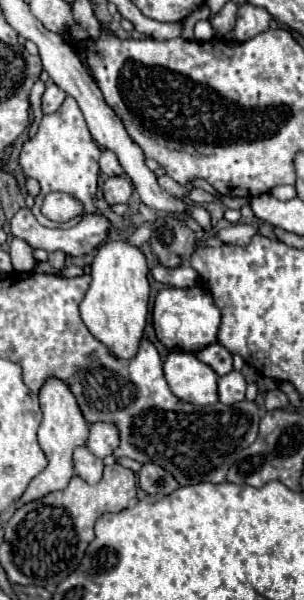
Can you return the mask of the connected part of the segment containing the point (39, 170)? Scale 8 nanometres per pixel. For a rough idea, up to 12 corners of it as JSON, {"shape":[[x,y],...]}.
{"shape":[[65,97],[41,119],[19,155],[41,191],[31,211],[43,227],[73,227],[43,217],[51,191],[97,211],[101,147],[79,105]]}

